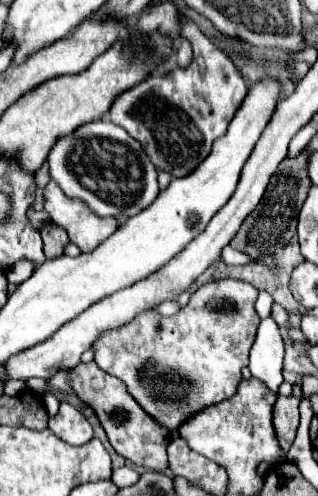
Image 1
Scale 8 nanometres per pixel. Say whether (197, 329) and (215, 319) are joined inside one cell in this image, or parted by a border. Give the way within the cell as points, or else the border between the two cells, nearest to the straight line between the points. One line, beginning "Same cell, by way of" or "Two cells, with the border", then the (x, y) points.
Same cell, by way of (199, 317)

